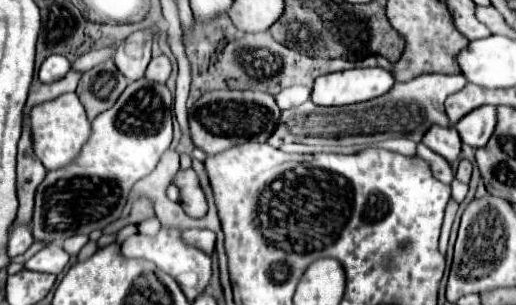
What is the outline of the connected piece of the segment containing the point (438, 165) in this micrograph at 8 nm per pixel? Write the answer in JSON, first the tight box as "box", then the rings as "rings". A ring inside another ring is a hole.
{"box":[268,73,466,183],"rings":[[[428,73],[420,75],[408,83],[396,83],[388,95],[382,95],[380,99],[372,99],[368,103],[358,103],[352,107],[316,107],[312,101],[308,101],[304,107],[296,109],[286,109],[282,111],[282,121],[280,127],[274,131],[274,135],[268,139],[272,147],[280,147],[284,143],[306,143],[306,145],[316,145],[316,147],[306,147],[298,145],[298,153],[320,153],[322,147],[318,145],[372,145],[378,143],[376,147],[388,149],[406,157],[418,155],[424,159],[432,175],[442,181],[442,183],[452,183],[454,173],[452,167],[440,159],[434,151],[430,151],[424,143],[422,137],[432,125],[448,127],[448,119],[444,113],[444,101],[448,95],[458,93],[460,89],[466,87],[466,77],[464,75],[440,75],[440,73]],[[394,137],[406,137],[406,139],[394,139]],[[418,145],[418,149],[416,149]]]}

